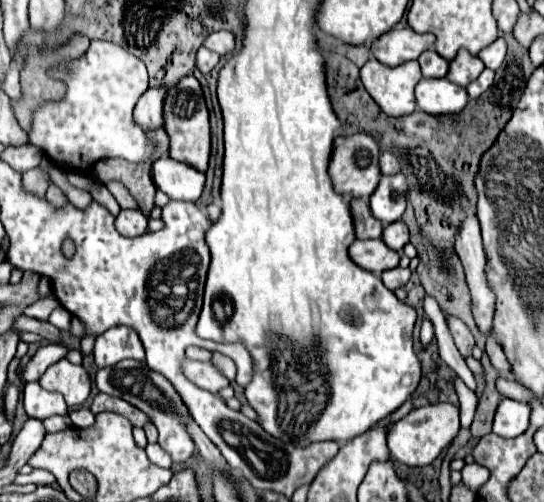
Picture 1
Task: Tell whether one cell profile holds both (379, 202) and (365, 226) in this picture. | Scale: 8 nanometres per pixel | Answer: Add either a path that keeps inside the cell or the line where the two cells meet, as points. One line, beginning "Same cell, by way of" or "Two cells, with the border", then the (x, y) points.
Two cells, with the border (368, 199), (370, 209), (372, 210), (374, 217), (376, 217), (376, 219), (379, 219), (385, 228)

